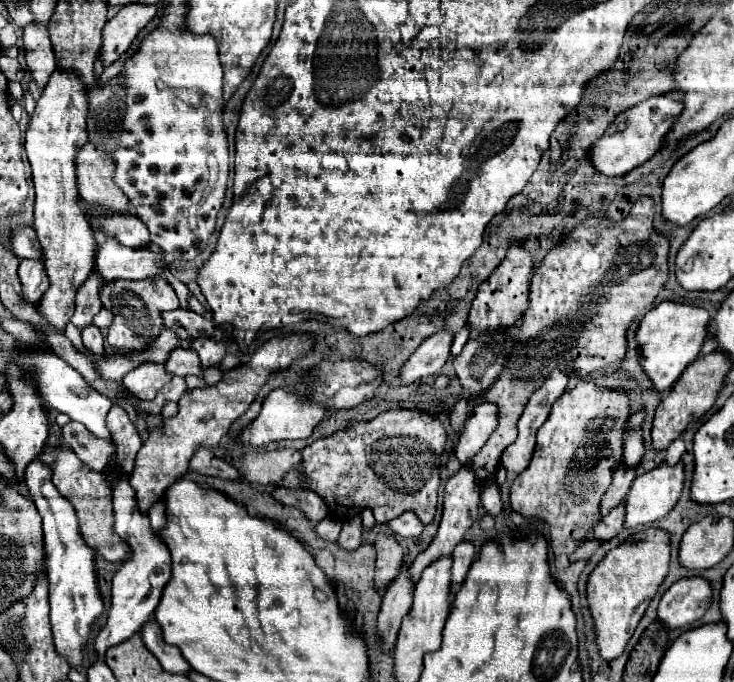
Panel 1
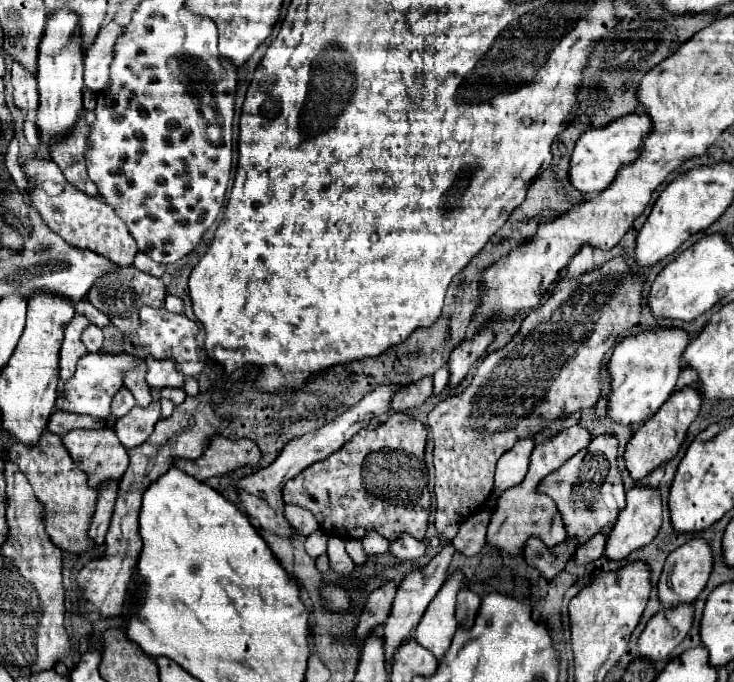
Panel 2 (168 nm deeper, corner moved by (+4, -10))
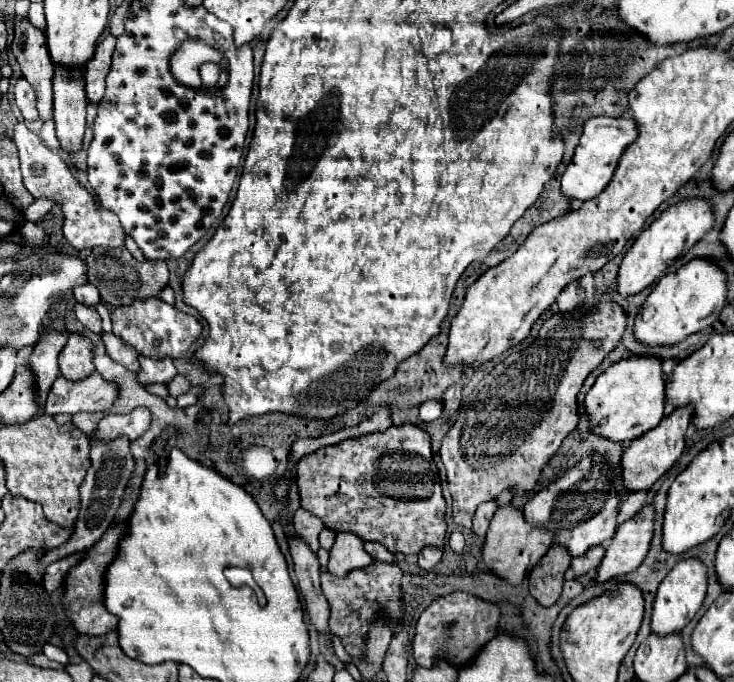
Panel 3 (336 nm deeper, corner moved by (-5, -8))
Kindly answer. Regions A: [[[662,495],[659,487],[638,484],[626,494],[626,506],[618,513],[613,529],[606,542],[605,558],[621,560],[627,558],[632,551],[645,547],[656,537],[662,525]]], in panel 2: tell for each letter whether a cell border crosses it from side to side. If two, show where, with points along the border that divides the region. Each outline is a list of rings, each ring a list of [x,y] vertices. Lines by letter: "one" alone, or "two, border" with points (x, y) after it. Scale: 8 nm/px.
A: one

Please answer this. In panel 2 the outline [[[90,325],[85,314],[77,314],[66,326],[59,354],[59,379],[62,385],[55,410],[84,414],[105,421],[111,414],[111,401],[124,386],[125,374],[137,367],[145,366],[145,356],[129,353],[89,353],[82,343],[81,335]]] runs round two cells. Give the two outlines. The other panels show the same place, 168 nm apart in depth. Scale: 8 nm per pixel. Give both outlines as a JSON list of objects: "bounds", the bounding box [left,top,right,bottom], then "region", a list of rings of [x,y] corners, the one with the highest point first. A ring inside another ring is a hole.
[{"bounds":[59,314,90,382],"region":[[[77,314],[66,326],[63,343],[59,354],[59,379],[66,382],[76,372],[77,361],[86,355],[88,350],[82,343],[81,335],[90,325],[90,320],[85,314]]]},{"bounds":[55,353,145,421],"region":[[[87,353],[77,361],[77,368],[74,375],[63,382],[60,389],[55,410],[69,413],[84,414],[105,421],[111,414],[111,401],[124,386],[125,374],[137,367],[145,366],[145,356],[135,356],[129,353]]]}]

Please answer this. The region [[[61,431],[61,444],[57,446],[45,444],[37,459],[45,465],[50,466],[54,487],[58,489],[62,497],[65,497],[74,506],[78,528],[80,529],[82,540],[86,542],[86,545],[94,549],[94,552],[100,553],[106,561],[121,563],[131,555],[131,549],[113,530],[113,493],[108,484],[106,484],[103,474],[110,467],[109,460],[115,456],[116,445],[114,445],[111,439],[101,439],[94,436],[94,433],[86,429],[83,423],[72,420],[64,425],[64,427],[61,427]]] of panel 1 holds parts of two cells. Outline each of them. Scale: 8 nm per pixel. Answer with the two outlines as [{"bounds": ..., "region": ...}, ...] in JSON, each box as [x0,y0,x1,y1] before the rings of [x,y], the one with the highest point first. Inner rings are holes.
[{"bounds":[61,420,116,472],"region":[[[72,420],[61,427],[61,431],[61,444],[72,449],[89,469],[97,472],[108,470],[109,460],[116,452],[116,445],[111,439],[94,436],[83,423]]]},{"bounds":[37,444,131,563],"region":[[[45,444],[37,459],[50,466],[54,487],[74,506],[78,528],[86,545],[94,549],[94,552],[100,553],[106,561],[121,563],[128,559],[131,555],[129,545],[113,530],[113,493],[106,484],[103,472],[89,469],[76,453],[64,444],[57,446]]]}]

